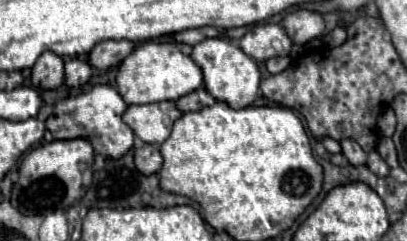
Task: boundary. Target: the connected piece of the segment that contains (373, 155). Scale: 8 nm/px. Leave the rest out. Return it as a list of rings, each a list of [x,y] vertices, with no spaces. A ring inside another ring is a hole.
[[[371,151],[371,153],[367,155],[367,167],[369,167],[375,175],[379,175],[379,177],[389,175],[389,167],[387,167],[387,163],[381,159],[381,155],[379,155],[377,151]]]

